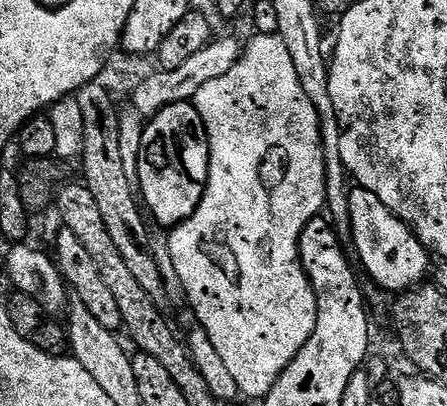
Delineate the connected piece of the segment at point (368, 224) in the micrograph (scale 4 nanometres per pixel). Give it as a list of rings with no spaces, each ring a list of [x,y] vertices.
[[[354,187],[350,190],[350,226],[352,227],[352,245],[358,248],[358,257],[362,260],[362,265],[366,268],[366,273],[375,281],[379,290],[387,294],[401,295],[407,289],[413,289],[427,280],[426,272],[431,272],[431,254],[426,246],[420,243],[420,239],[413,231],[406,226],[399,217],[392,215],[384,203],[380,203],[379,197],[372,195],[372,191],[361,187]]]

